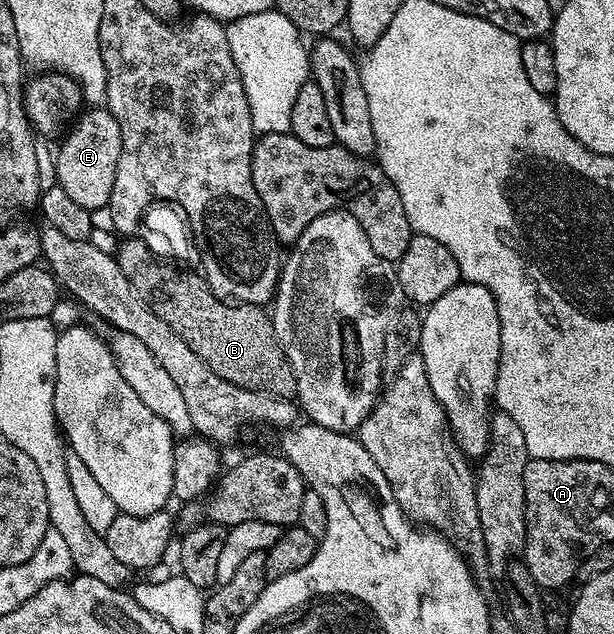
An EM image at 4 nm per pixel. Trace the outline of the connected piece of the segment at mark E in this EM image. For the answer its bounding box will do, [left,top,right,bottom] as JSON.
[55,107,122,212]

